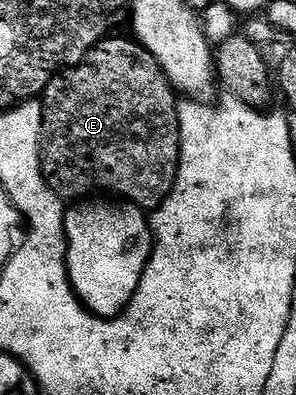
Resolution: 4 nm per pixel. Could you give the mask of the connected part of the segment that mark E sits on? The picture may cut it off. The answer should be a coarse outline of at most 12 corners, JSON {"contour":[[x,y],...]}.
{"contour":[[107,36],[41,95],[44,180],[153,212],[178,178],[179,99]]}

